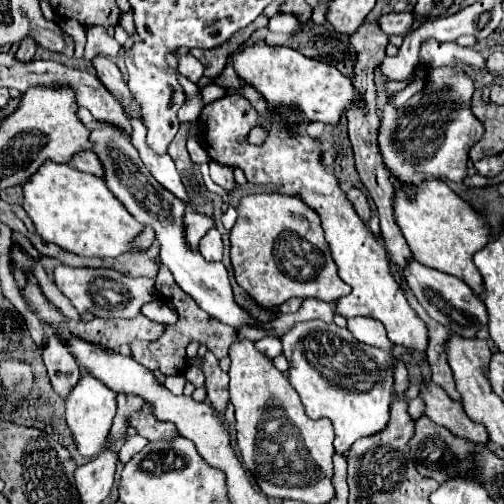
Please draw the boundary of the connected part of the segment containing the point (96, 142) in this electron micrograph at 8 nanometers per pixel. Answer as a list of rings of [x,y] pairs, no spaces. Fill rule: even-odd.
[[[97,122],[97,128],[91,130],[91,144],[93,144],[93,152],[97,154],[105,170],[103,174],[105,186],[111,190],[111,194],[115,194],[121,200],[121,204],[137,222],[141,222],[143,226],[151,226],[155,230],[155,240],[161,246],[159,260],[171,270],[177,286],[185,290],[199,304],[199,308],[203,308],[209,316],[217,318],[219,322],[235,330],[241,330],[245,324],[255,324],[263,328],[261,322],[257,322],[245,308],[241,308],[235,302],[227,268],[221,262],[207,262],[197,248],[191,248],[187,244],[185,224],[183,224],[187,204],[177,196],[173,196],[169,190],[165,190],[151,176],[137,148],[133,146],[131,136],[123,136],[123,132],[119,132],[119,128],[111,128],[111,124]]]

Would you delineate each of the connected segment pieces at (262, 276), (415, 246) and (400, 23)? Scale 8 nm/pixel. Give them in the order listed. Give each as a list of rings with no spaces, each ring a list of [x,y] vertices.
[[[271,192],[271,194],[249,194],[241,198],[237,206],[237,222],[231,228],[231,264],[239,286],[247,290],[265,308],[279,306],[281,302],[293,296],[317,298],[335,304],[341,296],[347,296],[351,292],[349,284],[345,284],[337,276],[337,266],[325,242],[319,214],[313,208],[307,208],[303,200],[299,200],[297,196]]]
[[[423,180],[423,184],[393,182],[393,216],[401,234],[405,236],[413,258],[439,272],[465,280],[475,294],[483,292],[483,280],[473,264],[473,254],[481,250],[489,240],[489,228],[485,218],[479,216],[467,202],[463,202],[445,182]]]
[[[399,12],[399,14],[385,14],[381,16],[379,24],[385,34],[405,34],[415,22],[415,16],[411,12]]]

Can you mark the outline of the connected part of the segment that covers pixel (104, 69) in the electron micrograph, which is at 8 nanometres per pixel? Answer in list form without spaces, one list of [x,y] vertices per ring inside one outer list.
[[[97,54],[97,56],[91,60],[91,66],[93,66],[97,78],[103,82],[103,86],[105,86],[109,92],[113,92],[123,106],[127,106],[127,110],[129,110],[131,116],[139,118],[139,106],[135,104],[135,100],[133,100],[127,84],[125,84],[123,78],[121,78],[119,68],[115,66],[115,62],[113,62],[111,58],[103,58],[101,54]]]

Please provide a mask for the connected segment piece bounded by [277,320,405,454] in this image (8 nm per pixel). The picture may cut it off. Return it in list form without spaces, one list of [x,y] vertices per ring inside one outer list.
[[[323,320],[295,322],[277,338],[283,344],[283,356],[289,360],[289,382],[297,390],[305,414],[313,420],[331,420],[337,452],[345,454],[355,440],[385,428],[391,404],[393,358],[401,360],[405,352],[403,346],[395,346],[393,352],[387,354],[355,340],[347,328]]]

